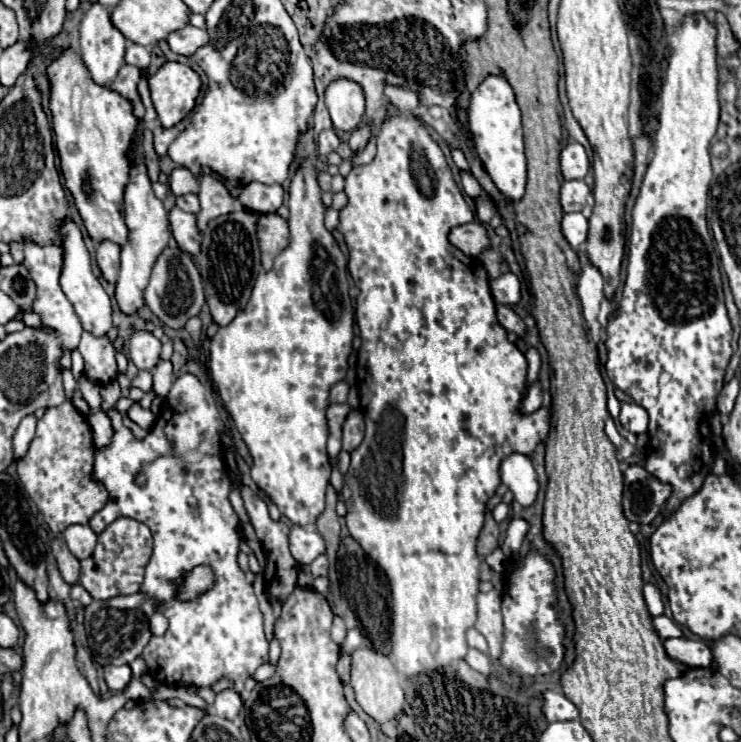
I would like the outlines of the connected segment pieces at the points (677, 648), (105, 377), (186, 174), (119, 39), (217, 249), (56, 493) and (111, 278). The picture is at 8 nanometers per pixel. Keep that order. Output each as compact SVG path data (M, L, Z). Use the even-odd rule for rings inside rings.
M667 639L665 651L671 659L685 663L687 667L709 667L711 665L711 649L705 641L691 639Z
M83 331L79 341L79 353L85 359L85 377L97 385L109 383L117 377L117 363L113 361L113 347L107 337L93 337Z
M177 167L177 169L173 169L173 173L169 175L169 187L171 187L173 195L199 193L197 177L195 177L189 169L185 169L185 167Z
M93 3L93 7L83 15L81 23L79 23L79 55L81 61L85 63L85 67L91 73L93 83L101 85L101 87L109 87L113 83L113 79L117 77L119 69L125 65L125 37L111 25L109 19L109 9Z
M239 209L227 215L221 215L219 219L213 219L201 241L201 253L197 257L199 273L203 277L205 285L205 299L209 305L209 313L213 317L213 323L229 325L241 309L245 309L255 277L261 269L259 261L259 243L257 243L257 221L259 213L253 213L251 209Z
M65 401L63 405L45 411L43 419L37 423L37 435L27 455L17 461L17 473L23 487L55 535L65 531L69 525L89 523L89 519L101 511L109 499L107 489L101 483L91 481L93 453L95 447L89 421L71 401Z
M103 241L97 247L97 265L109 283L115 283L119 277L119 249L113 241Z

